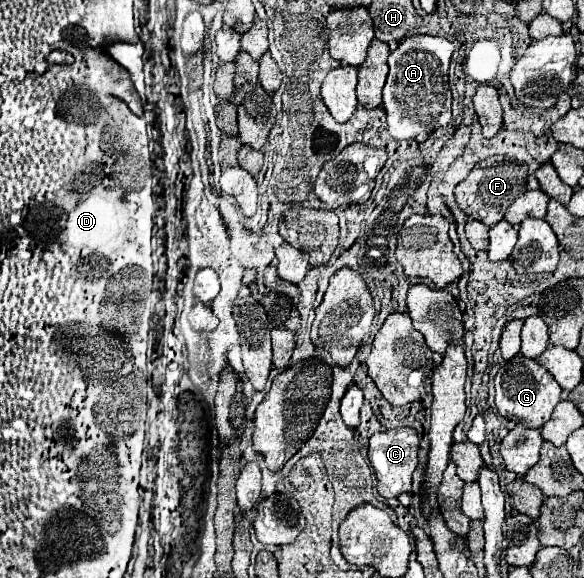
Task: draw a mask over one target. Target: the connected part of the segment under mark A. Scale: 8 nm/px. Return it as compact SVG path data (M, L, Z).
M411 35L389 55L389 75L383 87L387 129L393 139L417 139L423 143L437 127L451 123L451 89L447 69L453 43L433 35Z

